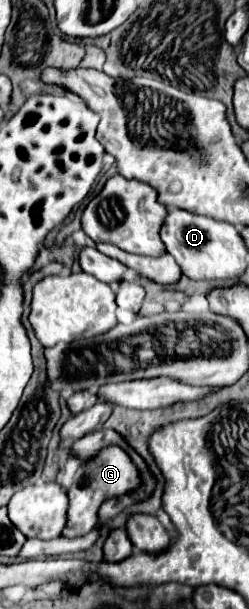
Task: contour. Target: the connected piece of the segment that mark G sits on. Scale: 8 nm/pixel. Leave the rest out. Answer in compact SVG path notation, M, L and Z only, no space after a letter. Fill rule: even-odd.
M108 447L104 449L96 459L88 463L78 463L74 485L68 491L68 513L66 513L66 527L62 531L62 537L74 539L74 537L84 537L86 533L92 531L92 527L98 521L98 507L102 505L104 499L124 495L128 491L134 491L140 485L140 475L130 457L118 449L118 447Z

